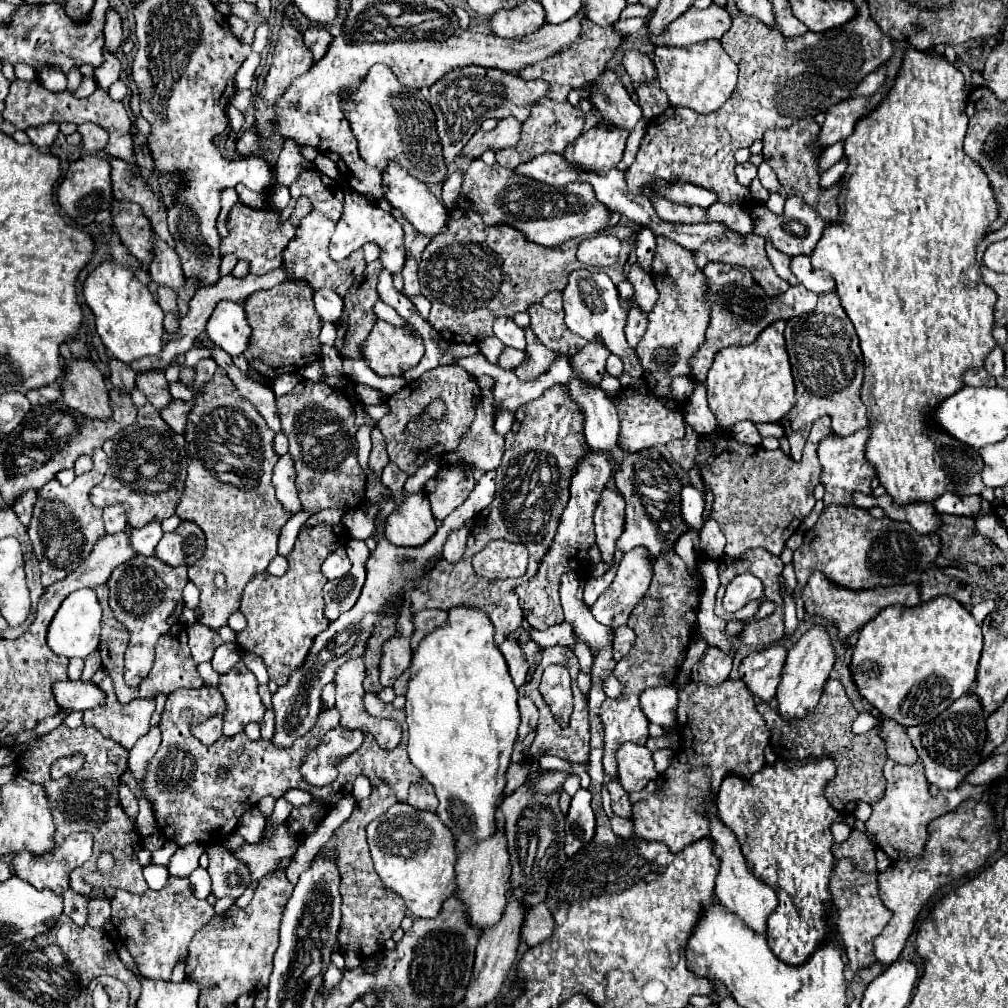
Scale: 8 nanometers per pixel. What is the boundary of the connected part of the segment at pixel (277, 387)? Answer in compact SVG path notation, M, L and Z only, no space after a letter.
M280 374L280 376L274 380L274 384L272 384L272 392L274 392L276 398L278 398L278 396L288 394L296 384L298 384L298 376L294 376L294 374Z

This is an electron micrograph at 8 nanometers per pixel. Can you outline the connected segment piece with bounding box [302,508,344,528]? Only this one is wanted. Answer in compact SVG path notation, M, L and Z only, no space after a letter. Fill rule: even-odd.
M338 508L321 510L311 516L302 528L313 528L321 522L329 525L337 525L340 523L343 514L344 511Z

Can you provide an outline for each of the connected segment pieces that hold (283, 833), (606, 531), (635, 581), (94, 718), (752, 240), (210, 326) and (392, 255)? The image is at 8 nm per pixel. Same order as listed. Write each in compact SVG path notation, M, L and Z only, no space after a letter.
M266 796L262 798L262 802L258 802L258 808L262 810L262 816L266 820L266 842L250 846L238 846L238 850L230 850L232 856L246 864L252 876L252 884L248 886L243 895L236 899L235 904L240 907L246 907L253 898L254 890L257 887L258 880L270 872L274 872L278 868L278 862L284 858L292 858L296 852L296 838L290 834L290 830L282 824L282 826L274 826L270 822L272 812L274 812L274 798Z
M602 490L594 510L596 544L602 552L602 560L608 562L614 556L616 540L624 530L624 500L616 490Z
M636 548L636 550L626 552L618 564L618 570L616 570L612 584L598 596L596 604L590 606L590 614L604 626L610 626L610 628L624 626L628 622L632 608L646 594L646 590L652 582L652 574L654 574L654 558L650 556L650 552L646 552L646 548Z
M106 676L98 688L106 694L106 702L102 706L96 706L92 710L84 712L84 724L98 728L108 738L116 740L120 746L130 750L134 742L144 736L150 728L150 716L154 712L154 700L134 700L126 706L120 706L116 700L112 680Z
M736 232L724 234L724 238L704 242L704 244L702 244L698 250L694 250L692 254L694 254L694 262L696 262L696 266L698 266L700 270L702 270L708 262L726 262L726 264L738 264L738 266L748 268L750 274L754 276L754 280L756 280L756 282L766 290L766 294L770 294L770 296L780 296L780 294L786 292L788 286L790 286L786 280L782 280L782 278L774 272L770 260L766 258L766 252L764 252L764 238L762 238L762 236L756 236L756 234L747 234L744 236L740 236L740 234L736 234Z
M230 300L218 302L214 314L206 324L206 334L230 356L242 354L248 346L248 334L250 334L250 326L246 322L242 304Z
M348 190L344 196L344 212L342 218L338 220L336 232L332 236L329 245L329 255L334 261L341 261L352 254L354 250L362 248L364 242L372 242L380 248L380 262L386 270L390 272L402 272L404 260L406 260L406 252L402 246L404 232L402 226L392 218L390 212L380 210L376 204L366 202L366 198L362 198L362 194L358 194L356 190Z

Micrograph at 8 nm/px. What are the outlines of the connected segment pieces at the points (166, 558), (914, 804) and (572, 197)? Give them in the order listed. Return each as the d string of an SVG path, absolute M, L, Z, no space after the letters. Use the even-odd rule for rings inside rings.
M182 522L174 532L164 534L154 550L154 556L172 568L178 564L190 566L202 556L204 548L206 538L202 530L198 530L198 526L192 522Z
M888 760L884 766L884 778L888 782L886 792L878 802L872 804L872 816L866 822L866 830L874 834L876 844L892 858L892 862L920 856L924 852L926 838L928 838L928 822L952 812L966 798L980 800L984 794L984 786L960 786L958 790L940 790L940 794L932 798L928 792L924 766L920 760L914 762L912 766L902 766L894 760Z
M480 158L472 160L470 168L464 172L462 196L466 196L472 208L482 214L486 224L514 226L528 242L538 242L548 248L560 246L576 236L594 236L598 230L608 228L610 212L596 200L590 184L574 182L570 186L550 186L498 164L488 166Z

